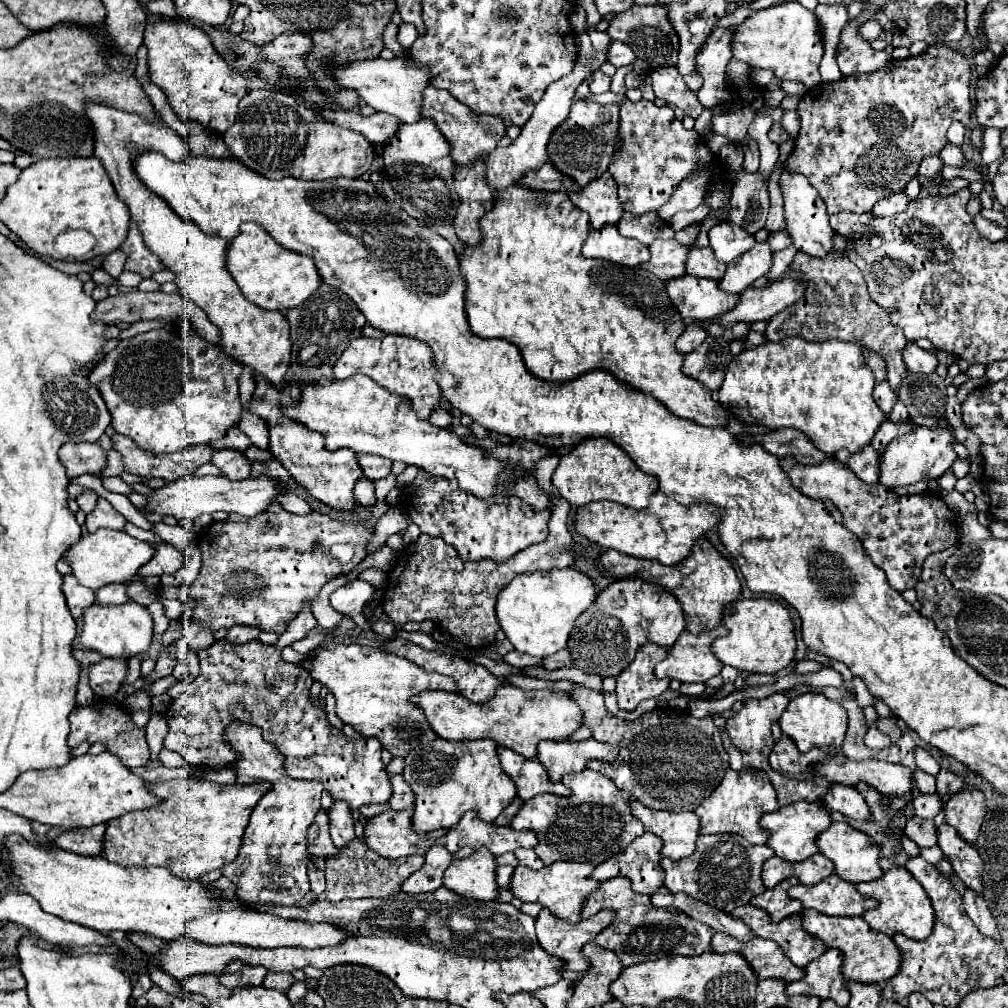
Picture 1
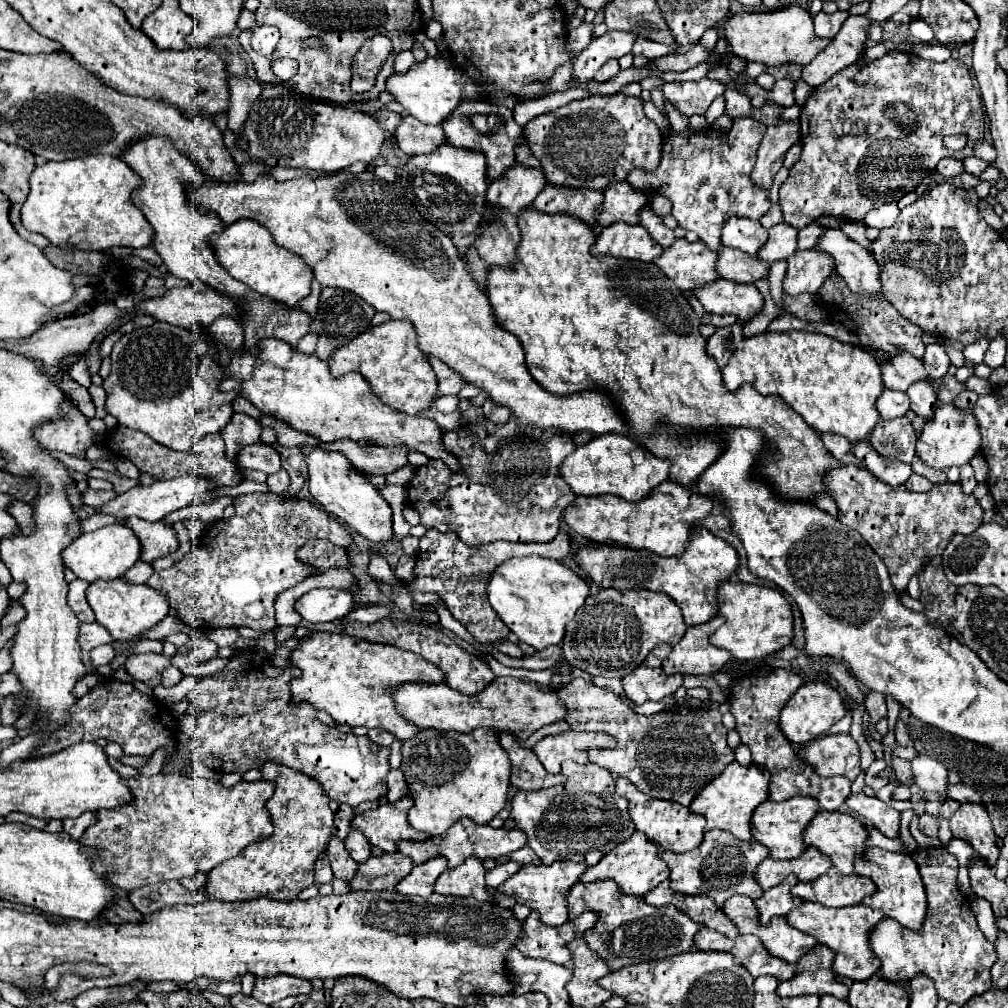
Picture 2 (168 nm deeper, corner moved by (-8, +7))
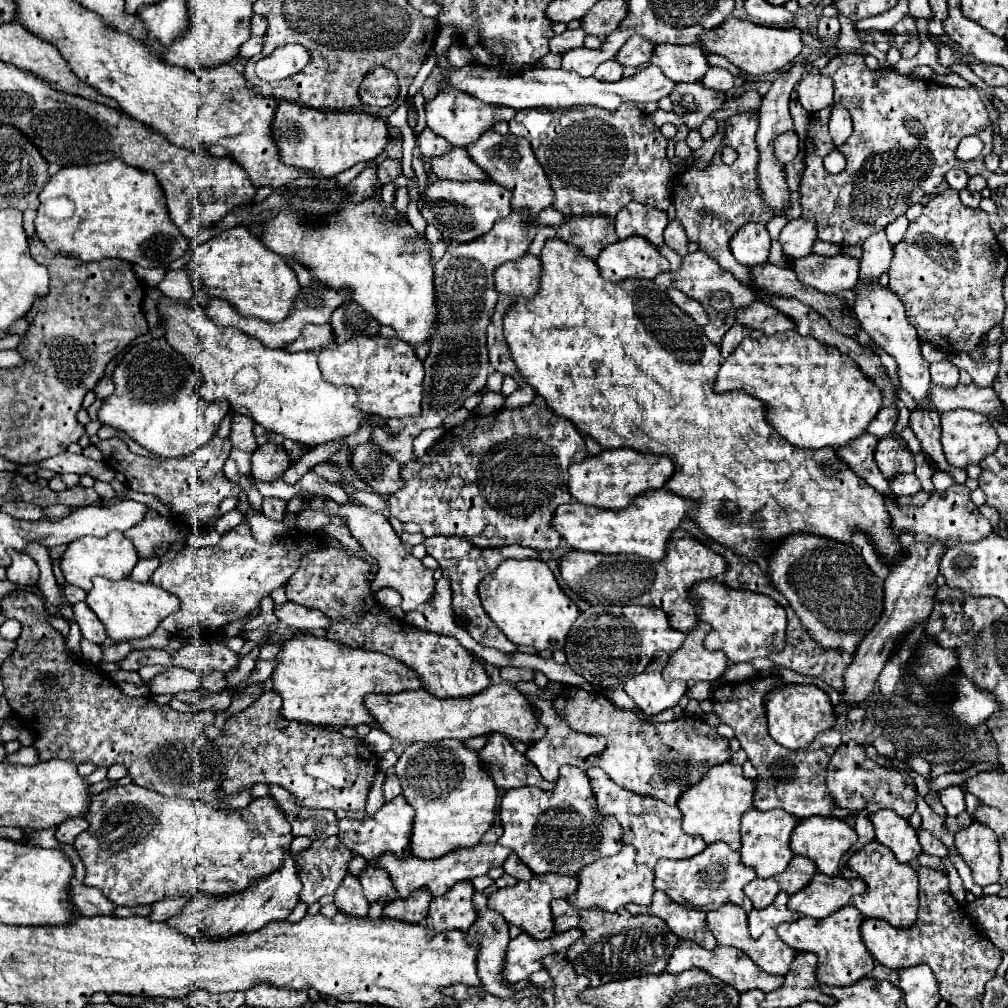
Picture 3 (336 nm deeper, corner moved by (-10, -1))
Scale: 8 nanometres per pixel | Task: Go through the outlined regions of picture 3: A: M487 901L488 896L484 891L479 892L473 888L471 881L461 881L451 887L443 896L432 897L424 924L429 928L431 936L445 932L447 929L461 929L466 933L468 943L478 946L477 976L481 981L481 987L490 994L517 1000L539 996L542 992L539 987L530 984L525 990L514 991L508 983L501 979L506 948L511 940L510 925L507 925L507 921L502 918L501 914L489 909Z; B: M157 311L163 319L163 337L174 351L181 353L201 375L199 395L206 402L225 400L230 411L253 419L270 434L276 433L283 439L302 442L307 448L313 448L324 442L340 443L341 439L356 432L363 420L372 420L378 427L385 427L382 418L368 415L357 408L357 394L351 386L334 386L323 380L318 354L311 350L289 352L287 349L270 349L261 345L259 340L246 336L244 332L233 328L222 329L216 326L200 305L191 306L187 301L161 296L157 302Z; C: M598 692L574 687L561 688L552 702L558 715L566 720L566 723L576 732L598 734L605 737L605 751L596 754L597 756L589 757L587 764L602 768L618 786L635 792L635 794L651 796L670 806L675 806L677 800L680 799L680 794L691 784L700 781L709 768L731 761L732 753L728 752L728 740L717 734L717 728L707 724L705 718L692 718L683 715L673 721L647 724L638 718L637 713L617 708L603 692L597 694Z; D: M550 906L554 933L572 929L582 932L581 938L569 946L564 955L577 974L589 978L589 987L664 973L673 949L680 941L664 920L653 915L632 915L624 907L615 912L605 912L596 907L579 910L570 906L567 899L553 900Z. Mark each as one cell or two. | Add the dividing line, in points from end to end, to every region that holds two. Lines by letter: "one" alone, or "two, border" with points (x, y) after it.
A: two, border (475, 889), (471, 901), (476, 918), (465, 932)
B: one
C: one
D: one

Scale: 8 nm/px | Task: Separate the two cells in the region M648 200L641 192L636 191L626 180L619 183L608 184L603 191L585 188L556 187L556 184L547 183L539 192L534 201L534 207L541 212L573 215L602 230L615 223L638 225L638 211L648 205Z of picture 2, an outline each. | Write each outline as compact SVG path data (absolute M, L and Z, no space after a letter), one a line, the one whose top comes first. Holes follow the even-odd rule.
M626 180L608 184L603 192L603 203L598 208L597 230L615 223L638 225L638 211L648 205L648 200Z
M547 183L534 201L541 212L573 215L597 228L598 208L603 203L603 192L595 189L556 187Z

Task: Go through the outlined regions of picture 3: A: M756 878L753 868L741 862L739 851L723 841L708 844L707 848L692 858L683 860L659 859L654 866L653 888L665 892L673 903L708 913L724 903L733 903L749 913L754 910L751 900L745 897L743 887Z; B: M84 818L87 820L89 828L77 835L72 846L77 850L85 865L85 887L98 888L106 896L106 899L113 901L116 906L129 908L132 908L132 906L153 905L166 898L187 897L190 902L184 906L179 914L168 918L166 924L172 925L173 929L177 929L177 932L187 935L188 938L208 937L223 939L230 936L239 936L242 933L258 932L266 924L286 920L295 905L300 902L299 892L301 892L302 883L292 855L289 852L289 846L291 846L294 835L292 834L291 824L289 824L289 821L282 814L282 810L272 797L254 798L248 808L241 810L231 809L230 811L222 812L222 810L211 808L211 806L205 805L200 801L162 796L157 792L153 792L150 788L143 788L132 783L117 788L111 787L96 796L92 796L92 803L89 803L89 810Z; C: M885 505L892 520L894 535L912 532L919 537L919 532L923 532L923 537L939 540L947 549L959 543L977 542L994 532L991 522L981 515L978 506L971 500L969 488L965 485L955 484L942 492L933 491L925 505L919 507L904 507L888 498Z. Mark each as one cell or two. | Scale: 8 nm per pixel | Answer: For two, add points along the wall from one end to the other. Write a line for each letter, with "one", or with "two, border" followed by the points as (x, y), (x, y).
A: one
B: two, border (289, 853), (279, 869), (264, 875), (242, 891), (230, 895), (198, 893), (190, 899)
C: one

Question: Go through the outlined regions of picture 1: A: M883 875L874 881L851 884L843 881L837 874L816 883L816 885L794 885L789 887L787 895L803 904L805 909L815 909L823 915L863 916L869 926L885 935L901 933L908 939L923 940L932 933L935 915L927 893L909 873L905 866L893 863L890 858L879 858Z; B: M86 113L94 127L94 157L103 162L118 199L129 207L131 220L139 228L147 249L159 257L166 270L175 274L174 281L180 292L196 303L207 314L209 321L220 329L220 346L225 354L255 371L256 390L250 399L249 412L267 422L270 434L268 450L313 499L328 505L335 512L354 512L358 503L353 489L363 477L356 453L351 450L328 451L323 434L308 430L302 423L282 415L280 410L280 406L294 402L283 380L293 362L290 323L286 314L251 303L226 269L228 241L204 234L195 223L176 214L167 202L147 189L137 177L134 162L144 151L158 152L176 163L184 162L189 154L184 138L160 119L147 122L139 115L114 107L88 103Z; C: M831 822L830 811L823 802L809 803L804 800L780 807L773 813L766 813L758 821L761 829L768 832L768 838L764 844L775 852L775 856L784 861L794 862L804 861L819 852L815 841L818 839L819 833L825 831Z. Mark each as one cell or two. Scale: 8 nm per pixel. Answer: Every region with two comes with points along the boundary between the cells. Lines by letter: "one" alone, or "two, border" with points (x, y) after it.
A: two, border (855, 884), (860, 892), (873, 897), (876, 902), (875, 906), (866, 910), (863, 915)
B: two, border (257, 375), (263, 376), (275, 387), (284, 389)
C: one

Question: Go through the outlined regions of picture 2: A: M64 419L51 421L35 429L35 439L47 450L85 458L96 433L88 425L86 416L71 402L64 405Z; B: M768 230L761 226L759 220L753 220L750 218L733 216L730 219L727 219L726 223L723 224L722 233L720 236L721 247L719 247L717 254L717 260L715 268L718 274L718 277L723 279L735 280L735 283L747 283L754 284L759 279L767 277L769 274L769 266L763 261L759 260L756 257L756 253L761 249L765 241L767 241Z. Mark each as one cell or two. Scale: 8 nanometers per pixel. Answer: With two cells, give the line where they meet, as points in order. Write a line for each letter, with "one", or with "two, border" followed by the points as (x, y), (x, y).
A: one
B: two, border (721, 245), (735, 247), (750, 255), (755, 255)

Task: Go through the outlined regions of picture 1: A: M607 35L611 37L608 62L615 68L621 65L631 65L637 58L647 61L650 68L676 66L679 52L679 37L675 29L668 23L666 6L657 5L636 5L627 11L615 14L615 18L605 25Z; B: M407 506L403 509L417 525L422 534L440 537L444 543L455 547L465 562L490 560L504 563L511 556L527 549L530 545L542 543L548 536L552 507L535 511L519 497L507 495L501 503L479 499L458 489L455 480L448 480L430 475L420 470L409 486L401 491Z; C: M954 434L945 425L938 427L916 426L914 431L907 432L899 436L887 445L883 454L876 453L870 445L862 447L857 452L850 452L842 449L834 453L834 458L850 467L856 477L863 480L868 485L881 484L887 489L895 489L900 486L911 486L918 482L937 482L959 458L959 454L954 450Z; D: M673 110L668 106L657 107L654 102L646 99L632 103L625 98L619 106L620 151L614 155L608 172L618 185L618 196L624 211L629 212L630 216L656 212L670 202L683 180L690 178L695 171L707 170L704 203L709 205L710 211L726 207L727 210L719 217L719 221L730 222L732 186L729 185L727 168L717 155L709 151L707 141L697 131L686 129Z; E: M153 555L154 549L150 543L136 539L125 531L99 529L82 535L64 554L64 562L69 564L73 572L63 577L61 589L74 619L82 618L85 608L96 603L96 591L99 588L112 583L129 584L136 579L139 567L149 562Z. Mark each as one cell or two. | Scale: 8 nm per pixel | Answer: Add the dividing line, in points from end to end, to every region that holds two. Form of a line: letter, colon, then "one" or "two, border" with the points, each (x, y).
A: two, border (612, 41), (619, 40), (624, 42), (638, 57)
B: one
C: two, border (880, 454), (878, 456), (879, 483)
D: one
E: two, border (71, 574), (83, 586), (91, 588), (95, 592)

